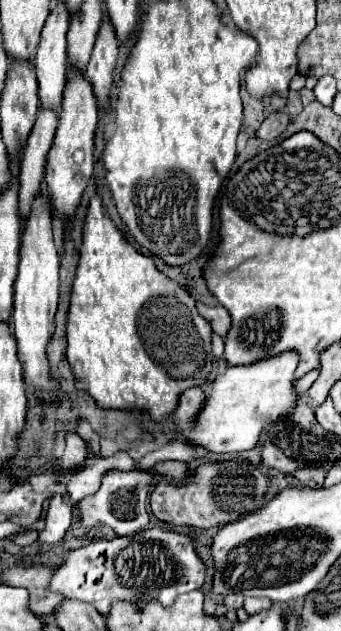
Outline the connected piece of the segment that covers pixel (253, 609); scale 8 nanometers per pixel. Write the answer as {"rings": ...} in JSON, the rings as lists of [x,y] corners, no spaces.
{"rings":[[[248,597],[248,599],[244,599],[244,609],[248,611],[248,615],[260,613],[262,609],[268,609],[270,605],[272,605],[272,601],[268,601],[268,599],[256,599],[256,597]]]}

